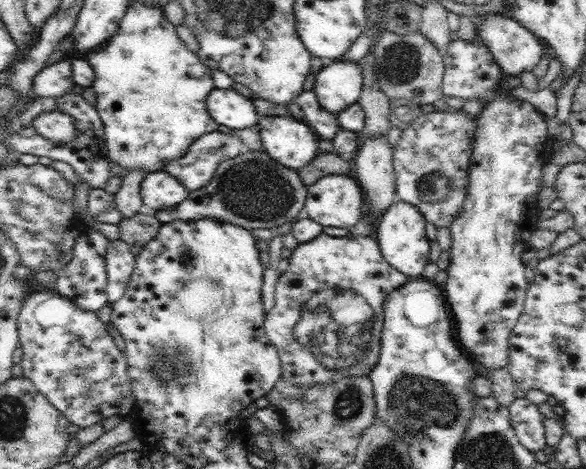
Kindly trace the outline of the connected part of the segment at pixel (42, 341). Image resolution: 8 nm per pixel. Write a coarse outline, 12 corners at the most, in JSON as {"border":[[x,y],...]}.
{"border":[[34,286],[19,364],[80,427],[135,406],[97,313]]}

